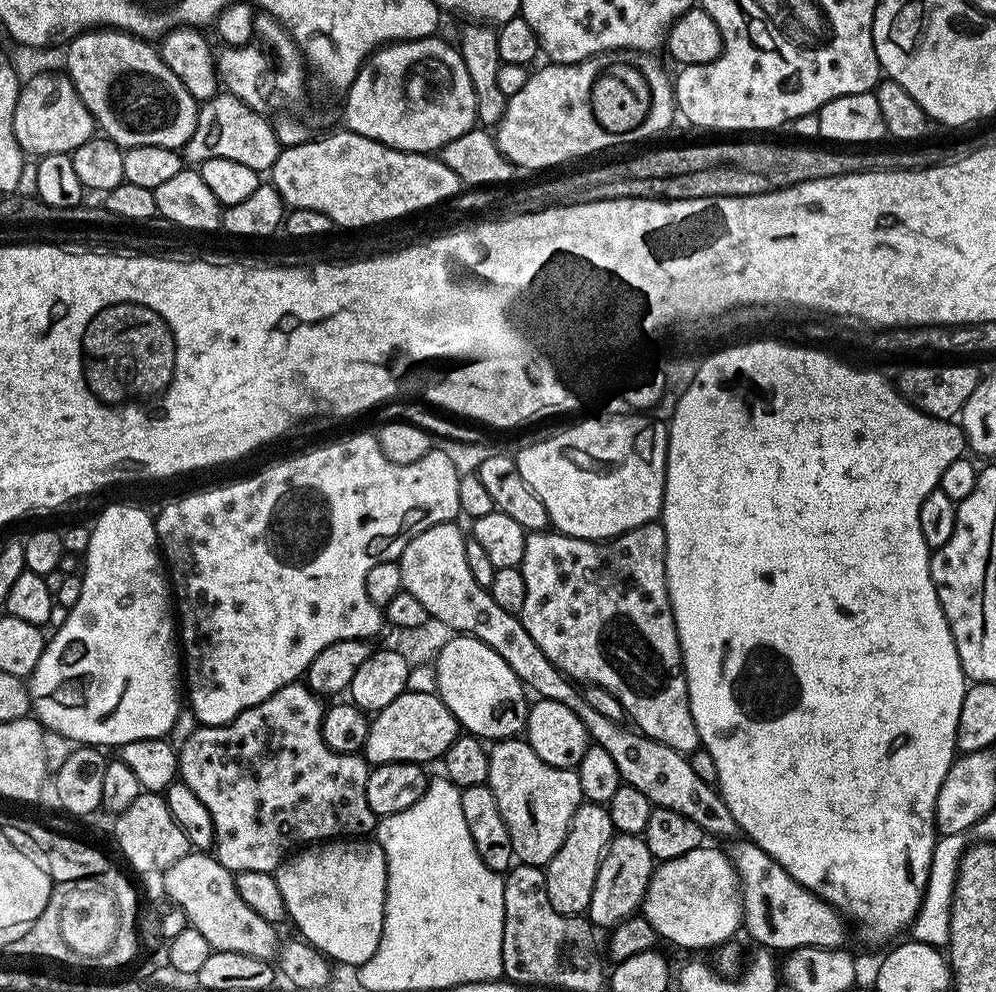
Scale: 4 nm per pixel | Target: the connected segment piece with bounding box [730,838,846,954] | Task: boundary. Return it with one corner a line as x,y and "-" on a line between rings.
740,838
735,841
730,859
740,879
740,901
744,907
743,931
749,932
757,940
761,949
771,950
776,954
787,954
796,948
843,948
845,917
841,916
832,905
827,904
821,896
816,896
808,888
803,888
797,880
790,878
786,870
766,850
762,850
751,840

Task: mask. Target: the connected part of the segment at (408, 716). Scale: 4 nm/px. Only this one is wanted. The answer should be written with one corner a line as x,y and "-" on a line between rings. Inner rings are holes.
405,690
390,702
390,706
371,717
362,755
372,766
390,762
414,762
428,766
431,760
443,758
461,732
460,723
454,714
450,714
439,694

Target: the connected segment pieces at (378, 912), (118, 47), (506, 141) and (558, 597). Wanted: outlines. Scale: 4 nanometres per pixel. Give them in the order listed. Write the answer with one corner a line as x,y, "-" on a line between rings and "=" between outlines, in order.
333,838
327,842
316,842
289,855
274,875
278,890
282,892
282,902
286,904
287,919
293,920
300,931
297,933
329,961
337,965
359,966
371,958
374,950
378,950
384,929
386,898
386,858
379,844
368,838
=
98,27
87,32
80,32
67,41
68,68
66,75
74,82
74,90
78,90
78,98
86,102
86,110
96,120
97,129
107,139
114,141
120,148
134,146
166,146
177,150
183,149
190,134
194,134
198,102
178,82
178,78
162,62
159,51
149,41
121,32
118,28
=
619,48
613,52
603,52
597,56
592,56
588,60
583,60
581,64
554,64
545,63
545,68
533,71
528,77
528,81
518,93
508,96
508,105
502,114
499,124
495,125
494,135
496,144
502,150
502,154
517,169
520,168
552,168
555,164
564,164
567,160
576,160
579,156
592,156
595,152
604,152
607,148
616,148
619,144
636,144
639,140
648,140
651,136
656,136
659,132
664,132
672,124
672,119
677,119
676,94
674,91
674,80
662,65
656,61
655,55
646,52
635,52
=
653,522
646,526
638,526
626,534
616,536
613,540
603,542
564,536
555,530
530,532
526,538
526,554
519,569
526,578
526,603
522,605
519,614
520,621
522,626
526,626
526,634
530,634
530,638
534,638
534,642
538,642
538,650
542,650
542,654
546,654
546,658
550,658
550,662
556,669
581,685
595,686
614,694
614,698
618,698
618,702
624,707
624,715
634,725
635,731
649,736
654,742
662,742
662,746
670,746
670,750
685,754
691,754
701,747
698,726
694,726
694,714
690,710
688,701
688,679
684,676
684,659
668,597
666,530
663,523

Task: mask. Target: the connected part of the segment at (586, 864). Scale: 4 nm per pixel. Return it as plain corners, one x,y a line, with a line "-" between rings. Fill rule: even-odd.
582,802
578,810
574,810
574,818
570,822
570,830
554,858
544,868
544,881
546,882
546,894
550,898
550,906
558,910
563,916
579,916
587,913
590,906
590,894
594,894
594,878
598,878
598,866
608,849
608,843
612,840
614,829
612,819
607,807
602,804

